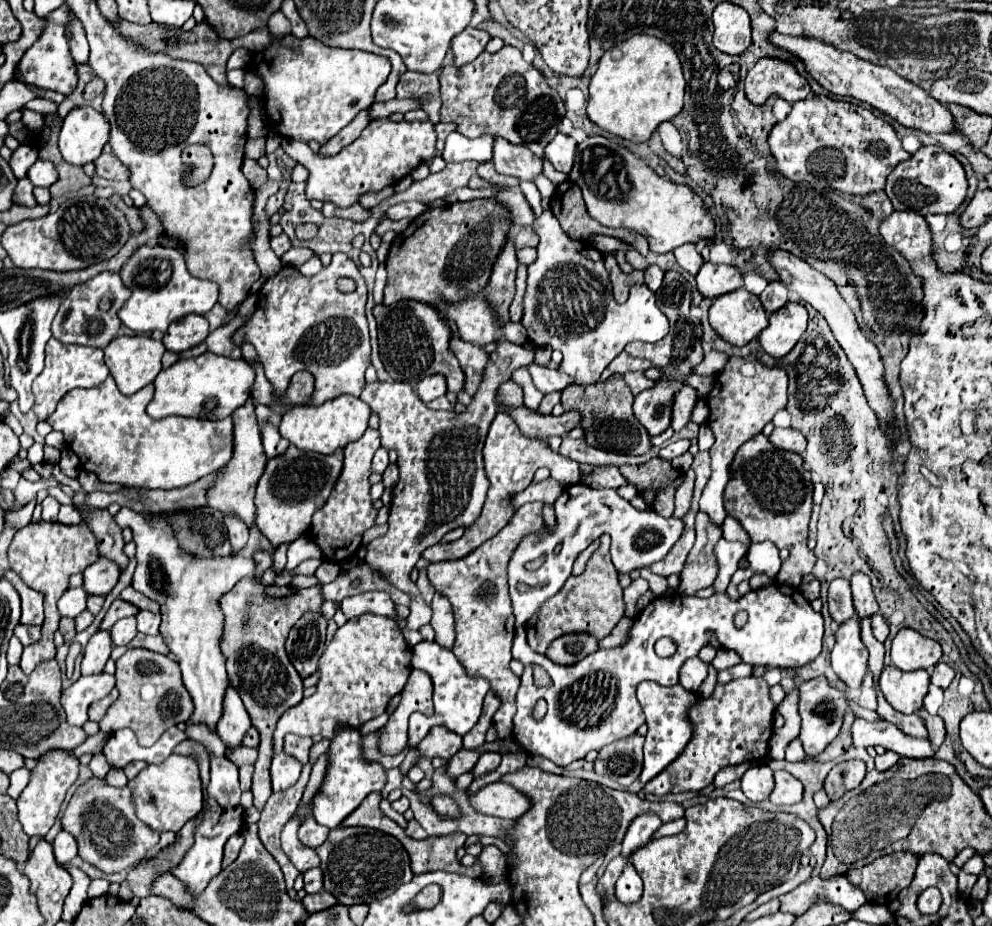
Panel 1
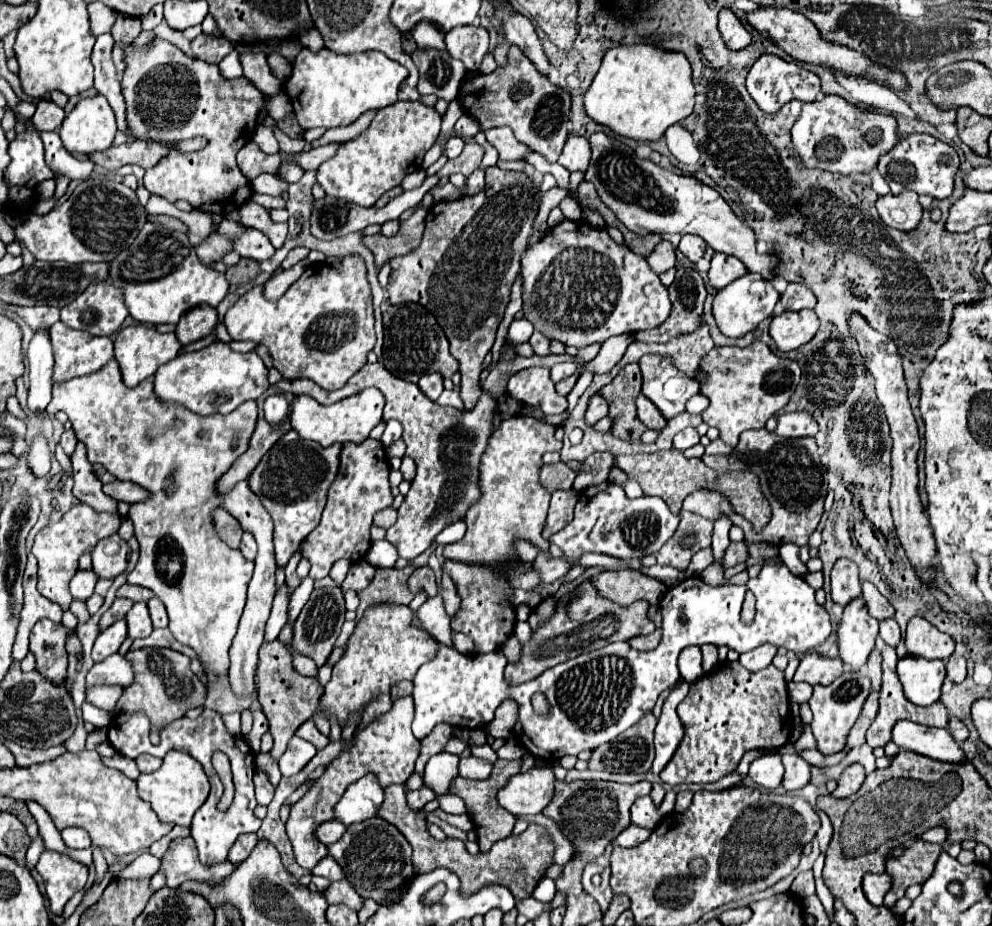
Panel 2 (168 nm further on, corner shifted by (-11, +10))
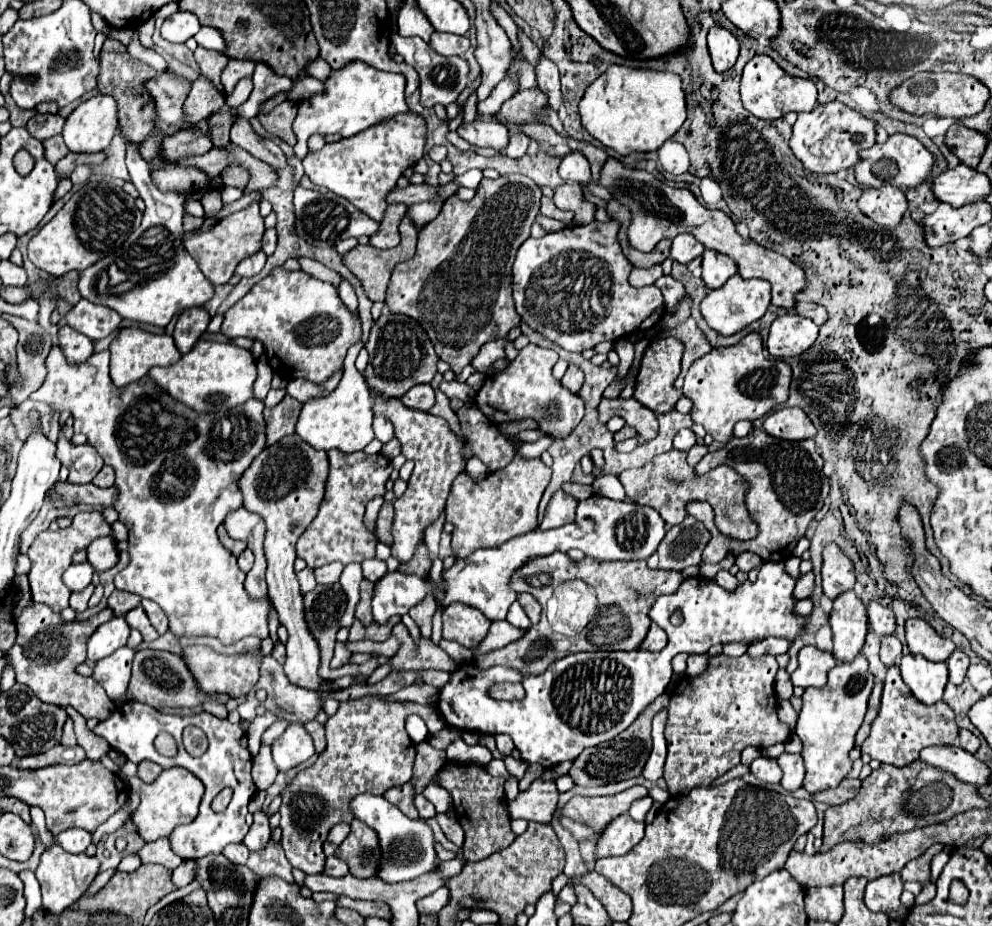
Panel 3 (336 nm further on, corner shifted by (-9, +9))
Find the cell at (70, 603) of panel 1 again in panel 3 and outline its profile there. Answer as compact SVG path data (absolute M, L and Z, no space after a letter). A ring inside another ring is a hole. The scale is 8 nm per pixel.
M83 563L83 565L71 565L65 573L63 573L63 583L71 589L71 591L83 591L93 577L93 567L91 563Z

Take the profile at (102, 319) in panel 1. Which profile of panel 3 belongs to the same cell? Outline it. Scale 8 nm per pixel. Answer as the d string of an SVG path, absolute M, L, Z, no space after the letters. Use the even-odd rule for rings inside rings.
M81 299L75 307L71 307L71 311L65 313L65 321L91 341L99 341L117 331L123 317L105 305L95 305L87 299Z

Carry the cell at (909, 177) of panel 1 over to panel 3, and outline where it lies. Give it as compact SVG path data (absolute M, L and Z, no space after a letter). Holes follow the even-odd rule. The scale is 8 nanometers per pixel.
M905 133L891 135L885 143L875 143L871 149L861 151L861 161L855 167L855 177L859 185L863 187L883 187L883 185L893 185L893 187L919 187L927 183L927 177L931 175L931 169L935 167L935 155L925 149L925 145Z

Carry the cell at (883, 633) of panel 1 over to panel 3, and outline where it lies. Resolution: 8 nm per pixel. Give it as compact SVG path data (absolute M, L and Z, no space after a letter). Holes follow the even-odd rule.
M883 635L881 637L881 659L883 663L889 667L893 663L897 663L901 655L901 643L897 639L897 635Z

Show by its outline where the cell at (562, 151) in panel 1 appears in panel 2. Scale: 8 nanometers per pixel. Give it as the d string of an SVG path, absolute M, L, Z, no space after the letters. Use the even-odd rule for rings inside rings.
M569 136L569 140L565 142L565 148L559 156L559 164L565 166L569 172L585 172L589 166L589 158L591 158L591 150L589 150L589 142L587 138L581 136Z

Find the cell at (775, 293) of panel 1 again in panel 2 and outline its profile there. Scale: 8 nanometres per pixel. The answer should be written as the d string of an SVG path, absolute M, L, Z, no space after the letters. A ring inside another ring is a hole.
M789 284L787 290L785 290L785 294L781 296L781 304L785 306L785 310L793 310L793 312L805 310L805 308L813 310L815 304L817 304L817 298L803 284Z

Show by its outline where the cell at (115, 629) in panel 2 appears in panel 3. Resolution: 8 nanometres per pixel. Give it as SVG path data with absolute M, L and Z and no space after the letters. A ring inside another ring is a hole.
M113 617L111 621L97 627L97 631L91 635L87 643L87 659L99 661L103 657L109 657L119 647L123 647L129 639L129 625L125 617Z

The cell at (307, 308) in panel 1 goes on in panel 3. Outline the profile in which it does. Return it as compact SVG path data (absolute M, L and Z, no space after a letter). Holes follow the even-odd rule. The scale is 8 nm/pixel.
M275 269L227 309L221 333L229 339L259 339L265 345L269 365L279 377L287 381L303 377L321 385L333 373L343 371L347 349L361 341L361 319L345 307L333 283L319 281L305 271Z

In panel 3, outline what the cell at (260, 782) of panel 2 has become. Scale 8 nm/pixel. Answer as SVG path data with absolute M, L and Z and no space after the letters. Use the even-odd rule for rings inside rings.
M263 809L253 813L253 825L247 833L247 837L243 839L243 843L249 847L249 851L259 851L259 847L265 847L269 835L271 835L271 827L269 827L269 817Z

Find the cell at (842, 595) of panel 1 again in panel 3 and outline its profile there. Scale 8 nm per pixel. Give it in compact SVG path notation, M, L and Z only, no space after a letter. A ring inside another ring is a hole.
M829 543L823 551L823 591L829 599L853 589L855 585L855 571L851 559L839 551L835 543Z

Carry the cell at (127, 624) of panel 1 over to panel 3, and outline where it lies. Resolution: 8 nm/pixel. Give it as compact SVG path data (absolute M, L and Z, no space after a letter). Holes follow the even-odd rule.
M141 605L135 607L135 609L131 609L131 611L125 615L125 619L127 619L127 623L129 623L131 629L137 629L137 631L143 635L143 641L153 641L153 639L159 637L159 633L157 633L157 631L153 629L153 625L149 623L147 613L143 611Z

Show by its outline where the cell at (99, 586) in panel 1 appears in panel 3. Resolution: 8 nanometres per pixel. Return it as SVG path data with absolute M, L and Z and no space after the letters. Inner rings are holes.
M109 535L109 537L99 537L95 539L89 547L87 547L87 557L89 557L89 563L93 565L95 571L107 571L111 567L117 565L119 561L119 555L117 555L117 545L115 545L115 539Z

